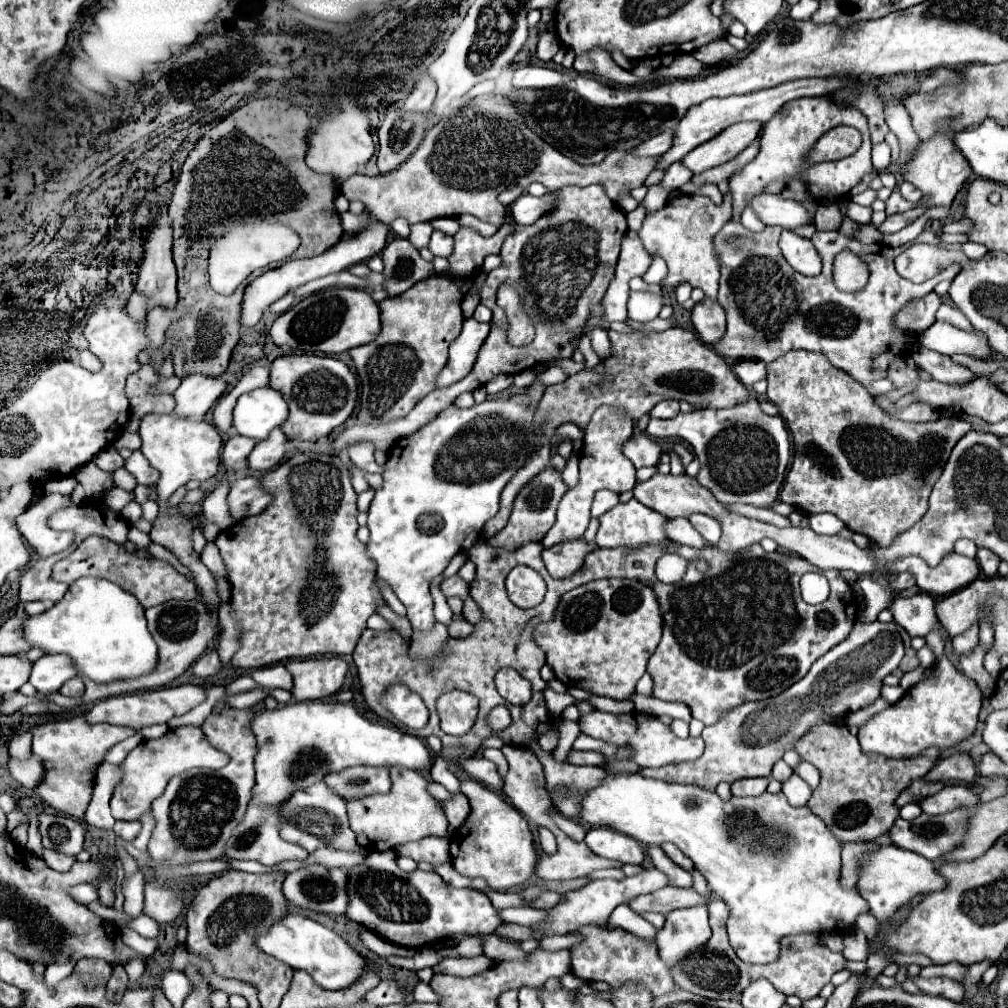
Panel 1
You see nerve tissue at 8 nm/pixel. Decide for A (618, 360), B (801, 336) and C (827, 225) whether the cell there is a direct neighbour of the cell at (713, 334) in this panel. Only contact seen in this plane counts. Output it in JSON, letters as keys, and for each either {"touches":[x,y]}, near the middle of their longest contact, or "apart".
{"A":{"touches":[700,338]},"B":{"touches":[725,321]},"C":"apart"}

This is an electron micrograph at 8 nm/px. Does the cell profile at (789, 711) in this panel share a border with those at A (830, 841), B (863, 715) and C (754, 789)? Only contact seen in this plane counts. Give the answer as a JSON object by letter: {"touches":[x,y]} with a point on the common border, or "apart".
{"A":{"touches":[674,782]},"B":{"touches":[861,707]},"C":{"touches":[749,777]}}

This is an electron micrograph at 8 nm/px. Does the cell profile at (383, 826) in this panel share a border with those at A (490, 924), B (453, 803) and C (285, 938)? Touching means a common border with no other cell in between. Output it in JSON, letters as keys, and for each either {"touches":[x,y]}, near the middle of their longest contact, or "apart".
{"A":{"touches":[381,850]},"B":{"touches":[444,815]},"C":"apart"}

